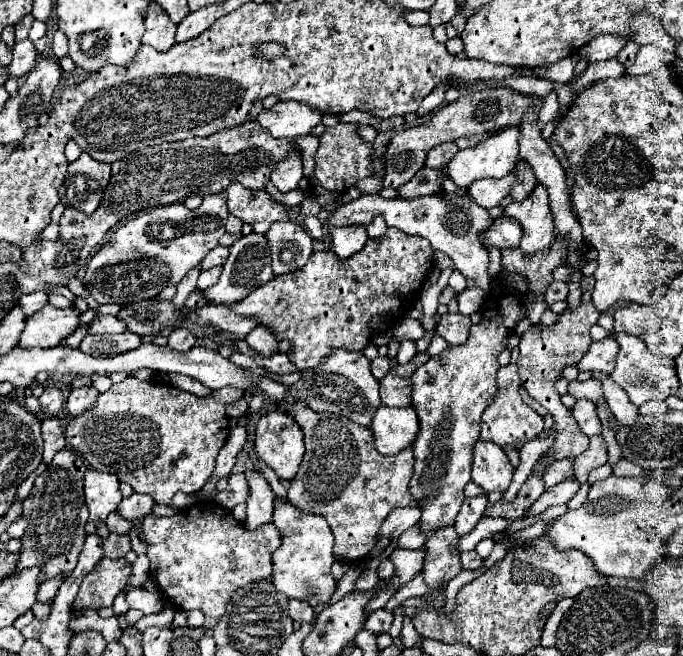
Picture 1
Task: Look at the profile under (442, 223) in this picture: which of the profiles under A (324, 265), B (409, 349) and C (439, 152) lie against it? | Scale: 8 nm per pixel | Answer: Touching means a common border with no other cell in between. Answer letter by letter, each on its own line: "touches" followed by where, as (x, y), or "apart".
A: touches (413, 235)
B: apart
C: apart

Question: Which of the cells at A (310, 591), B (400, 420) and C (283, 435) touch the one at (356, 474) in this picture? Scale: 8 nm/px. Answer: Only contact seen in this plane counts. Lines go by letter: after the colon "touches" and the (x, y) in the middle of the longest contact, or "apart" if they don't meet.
A: touches (323, 517)
B: touches (377, 449)
C: touches (303, 439)

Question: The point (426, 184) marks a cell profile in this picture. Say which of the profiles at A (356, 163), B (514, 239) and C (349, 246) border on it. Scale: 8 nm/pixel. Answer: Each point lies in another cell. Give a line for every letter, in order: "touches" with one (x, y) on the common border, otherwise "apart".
A: apart
B: apart
C: apart

